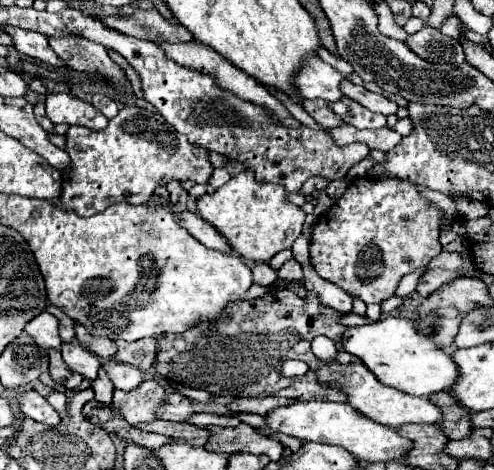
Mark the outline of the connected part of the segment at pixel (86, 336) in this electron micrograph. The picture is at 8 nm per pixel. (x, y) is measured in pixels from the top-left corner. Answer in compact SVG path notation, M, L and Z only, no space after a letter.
M74 323L74 329L76 329L76 335L78 335L78 343L92 351L94 355L102 357L102 359L110 359L114 353L116 353L116 347L114 347L114 341L112 339L106 339L106 337L92 337L80 323Z

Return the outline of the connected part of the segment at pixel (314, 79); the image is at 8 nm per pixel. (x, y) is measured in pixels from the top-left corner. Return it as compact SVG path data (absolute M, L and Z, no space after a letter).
M312 55L304 61L304 67L298 71L294 83L304 99L326 99L334 103L344 97L340 91L342 79L344 77L334 67L324 63L318 55Z

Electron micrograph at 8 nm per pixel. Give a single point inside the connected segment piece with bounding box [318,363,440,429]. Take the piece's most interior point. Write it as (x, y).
(392, 408)

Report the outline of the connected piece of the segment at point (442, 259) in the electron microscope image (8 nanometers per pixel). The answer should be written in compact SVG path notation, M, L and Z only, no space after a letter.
M442 249L442 253L436 257L436 259L432 259L428 265L430 265L430 269L434 269L434 267L444 267L444 269L458 269L460 267L460 255L458 253L450 253L450 251L446 251L446 249Z

